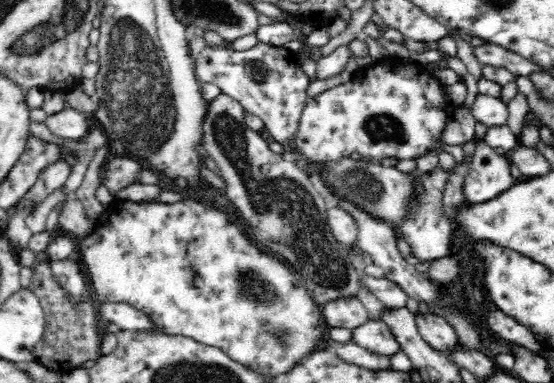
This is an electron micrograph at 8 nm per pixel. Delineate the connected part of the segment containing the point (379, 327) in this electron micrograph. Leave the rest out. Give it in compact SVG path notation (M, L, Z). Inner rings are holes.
M369 319L350 331L352 341L371 352L388 356L400 350L394 334L380 319Z

